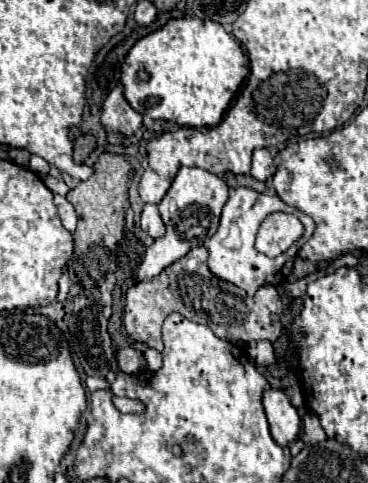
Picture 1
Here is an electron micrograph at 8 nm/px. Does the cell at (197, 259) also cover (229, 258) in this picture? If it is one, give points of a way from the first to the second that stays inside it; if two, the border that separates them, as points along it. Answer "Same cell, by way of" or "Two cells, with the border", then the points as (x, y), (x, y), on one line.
Two cells, with the border (206, 245), (209, 251), (207, 262), (209, 270), (219, 280), (244, 290), (248, 297), (253, 297), (257, 290), (263, 286), (276, 286)

